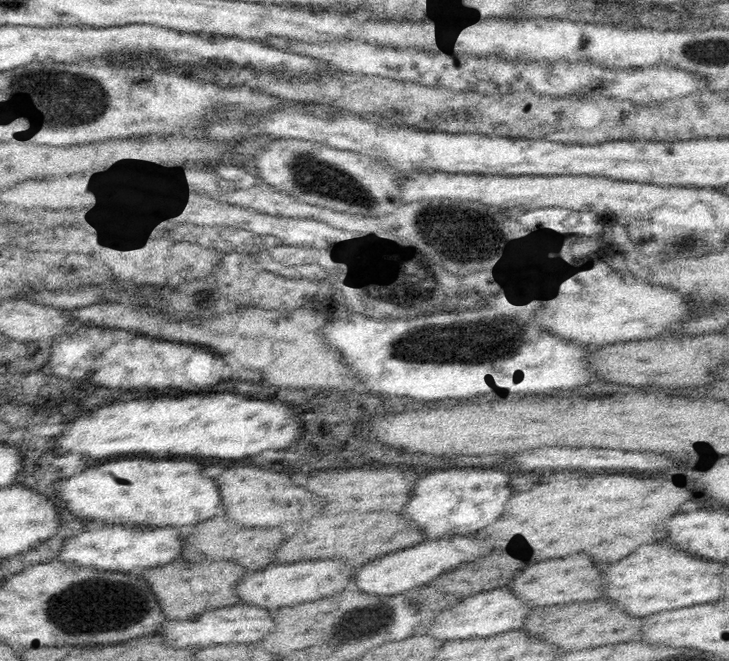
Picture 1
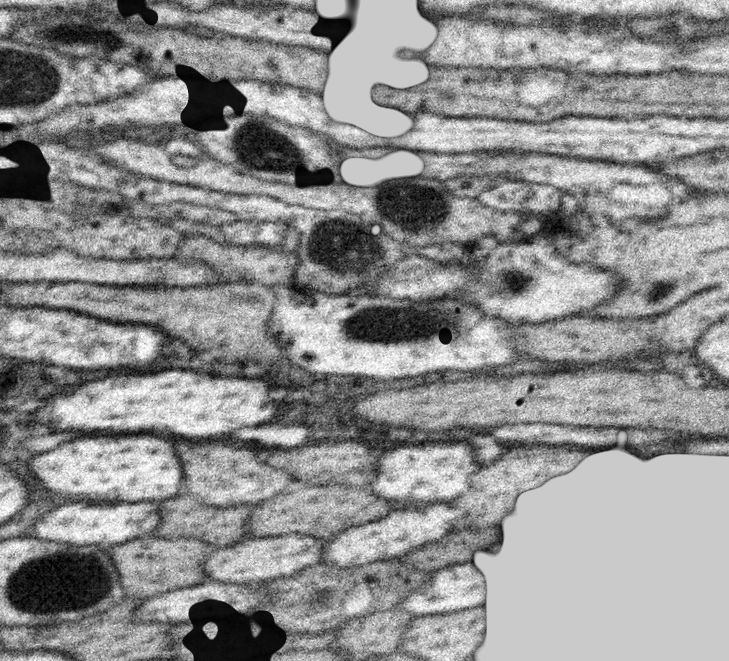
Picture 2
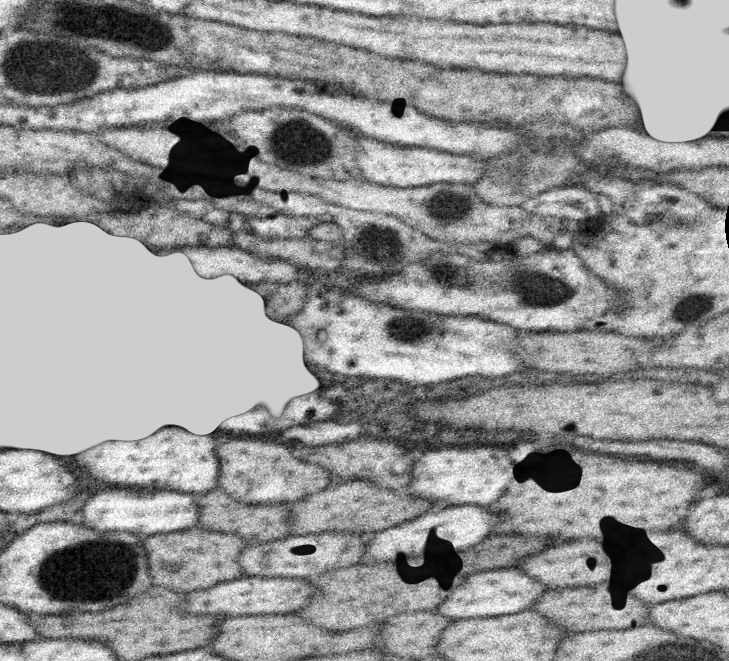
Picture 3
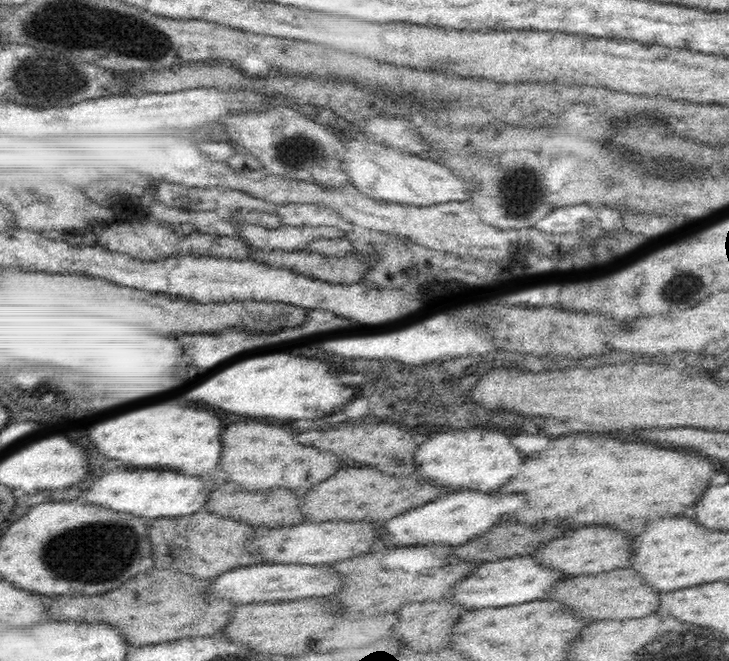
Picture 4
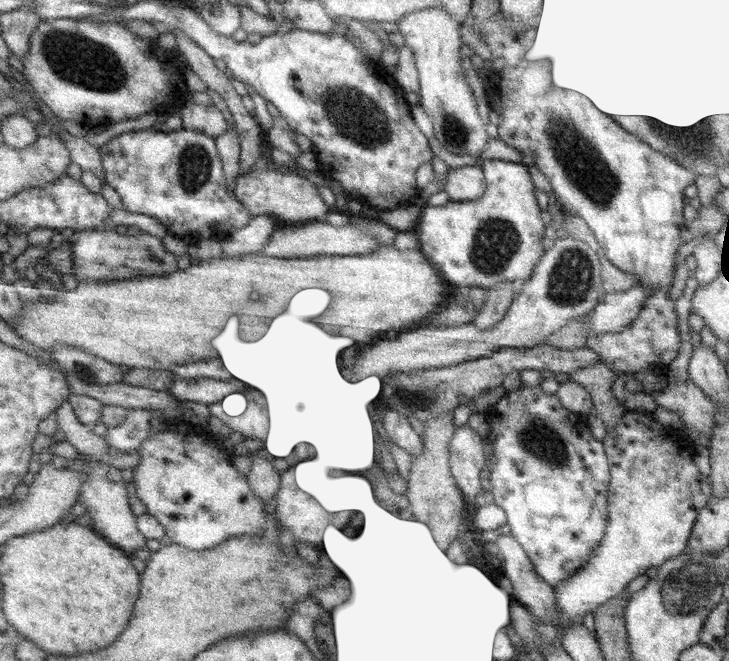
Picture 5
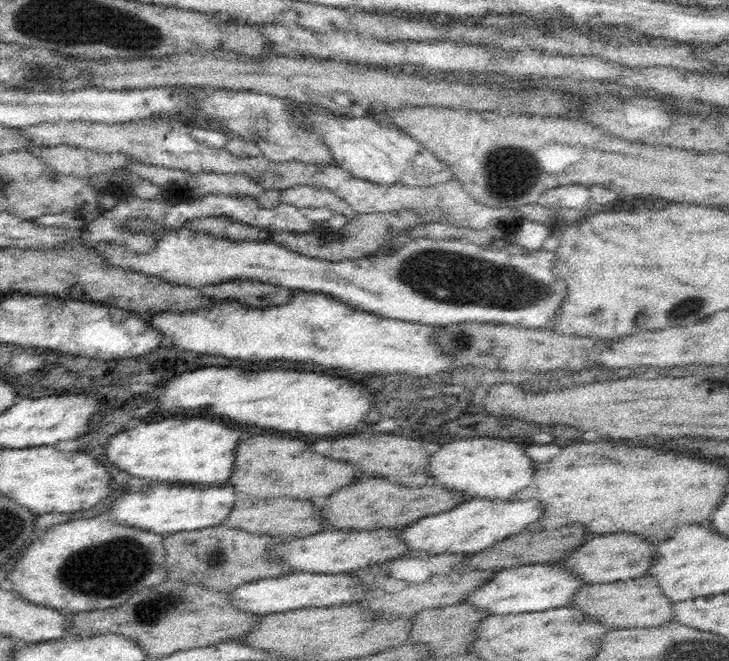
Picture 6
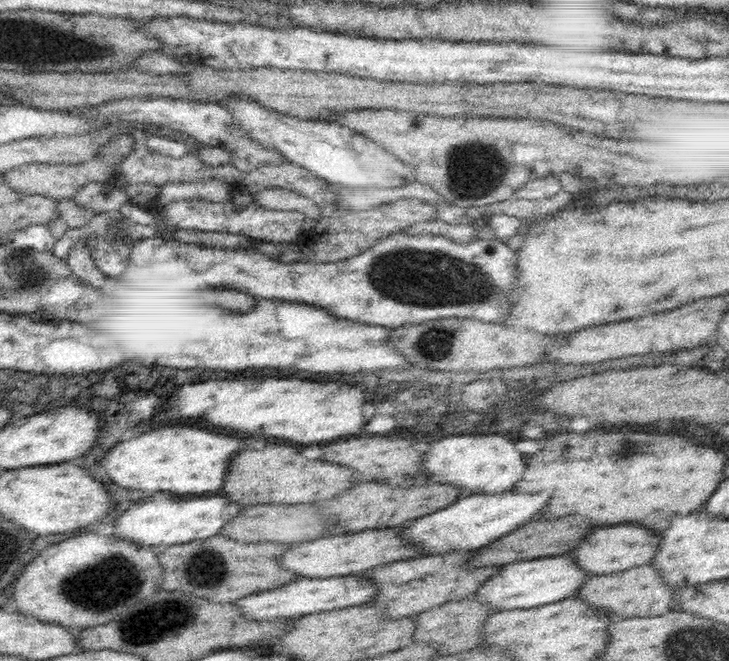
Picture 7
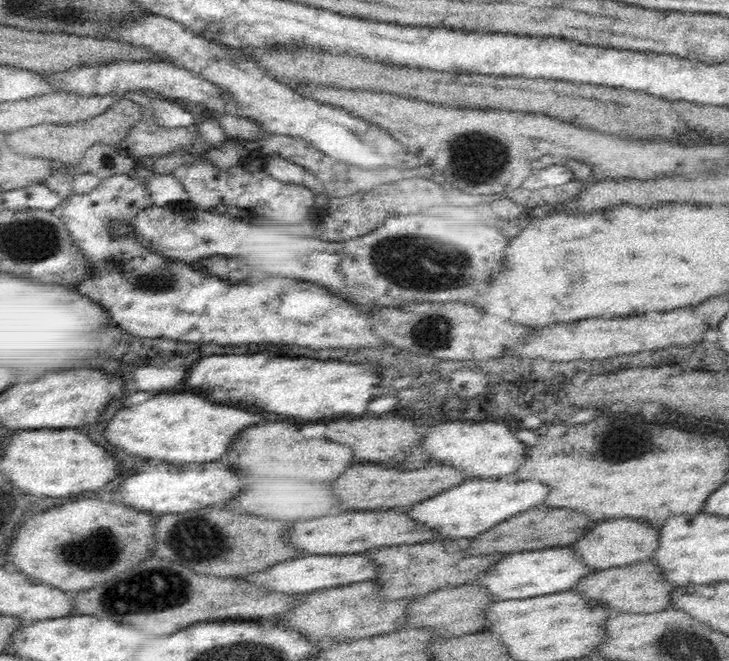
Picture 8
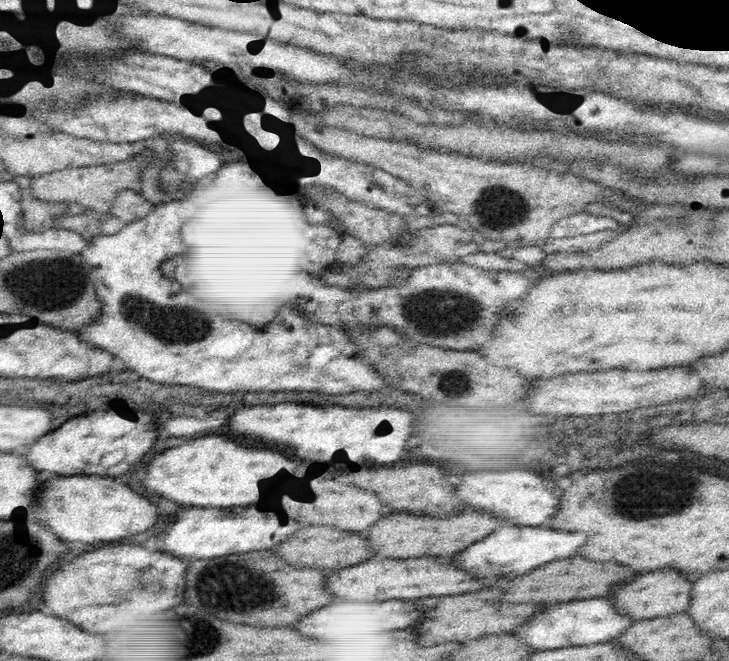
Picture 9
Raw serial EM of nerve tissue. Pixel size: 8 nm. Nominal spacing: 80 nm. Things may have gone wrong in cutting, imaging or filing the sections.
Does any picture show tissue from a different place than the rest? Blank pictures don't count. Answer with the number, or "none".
5

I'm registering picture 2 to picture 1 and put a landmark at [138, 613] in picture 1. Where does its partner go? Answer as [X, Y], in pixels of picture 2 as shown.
[93, 592]

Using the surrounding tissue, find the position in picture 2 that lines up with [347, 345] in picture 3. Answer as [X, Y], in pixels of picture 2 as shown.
[315, 344]

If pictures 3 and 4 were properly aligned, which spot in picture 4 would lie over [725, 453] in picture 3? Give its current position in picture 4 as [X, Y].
[722, 443]

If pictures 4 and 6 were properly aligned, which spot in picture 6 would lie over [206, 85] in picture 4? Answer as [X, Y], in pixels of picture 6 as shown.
[204, 77]

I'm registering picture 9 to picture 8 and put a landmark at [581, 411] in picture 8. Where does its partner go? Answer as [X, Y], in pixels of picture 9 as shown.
[605, 464]

